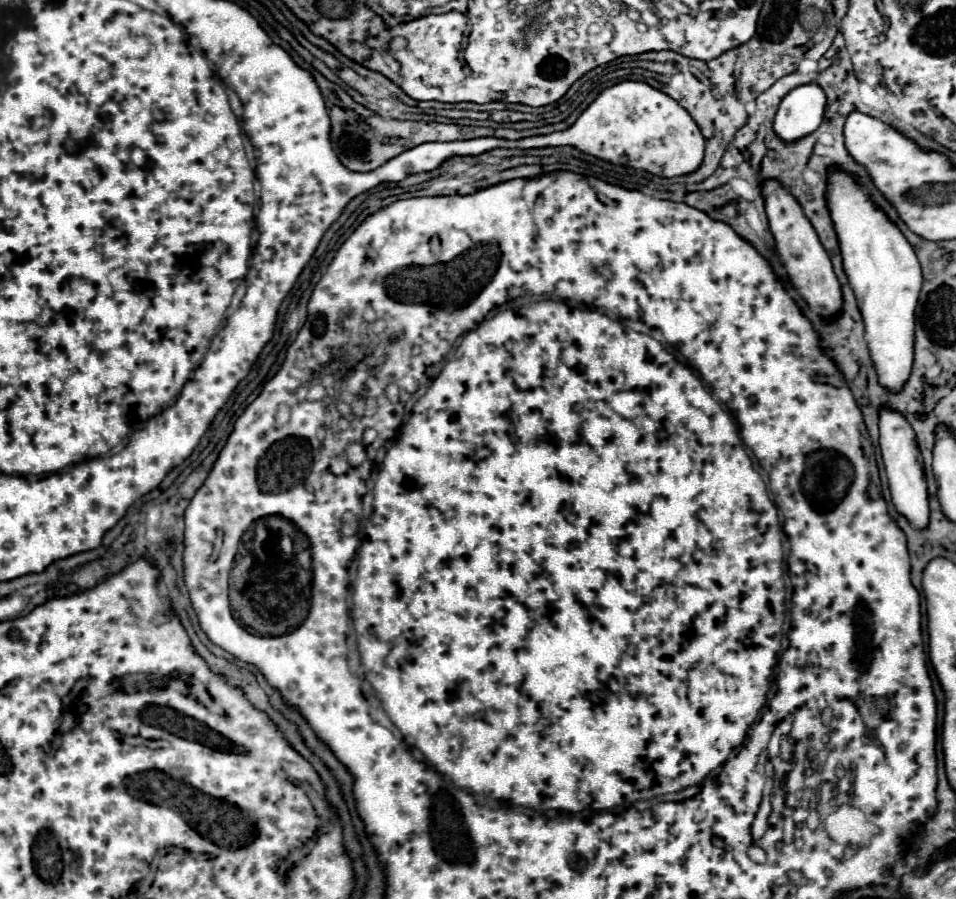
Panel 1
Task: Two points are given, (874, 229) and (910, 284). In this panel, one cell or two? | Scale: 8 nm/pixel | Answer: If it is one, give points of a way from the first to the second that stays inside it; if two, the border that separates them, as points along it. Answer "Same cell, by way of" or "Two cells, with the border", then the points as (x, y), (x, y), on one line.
Same cell, by way of (886, 258)

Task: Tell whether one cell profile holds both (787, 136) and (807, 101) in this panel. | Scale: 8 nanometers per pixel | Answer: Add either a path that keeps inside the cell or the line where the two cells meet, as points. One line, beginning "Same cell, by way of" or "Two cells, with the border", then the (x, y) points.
Same cell, by way of (803, 119)

